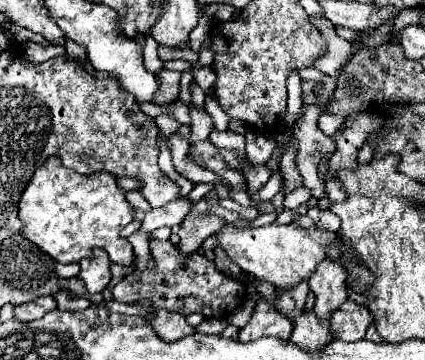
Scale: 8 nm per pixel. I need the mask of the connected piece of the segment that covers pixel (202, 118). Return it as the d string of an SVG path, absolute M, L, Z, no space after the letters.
M189 103L189 117L191 117L191 135L189 135L189 145L193 147L197 141L209 141L209 135L215 131L215 123L211 115L207 115L205 109L199 109L195 103Z

